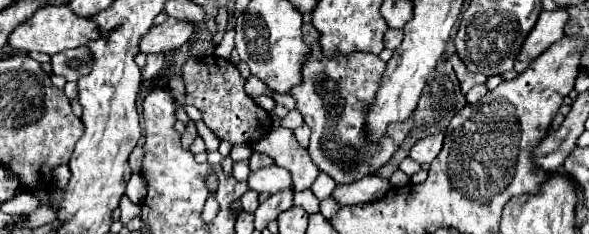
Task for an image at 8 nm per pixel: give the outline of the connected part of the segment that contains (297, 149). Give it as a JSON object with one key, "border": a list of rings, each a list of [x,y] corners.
{"border":[[[271,127],[269,133],[253,145],[253,151],[269,155],[279,167],[285,167],[293,175],[295,191],[309,189],[319,175],[319,169],[313,165],[307,149],[297,143],[291,129]]]}

